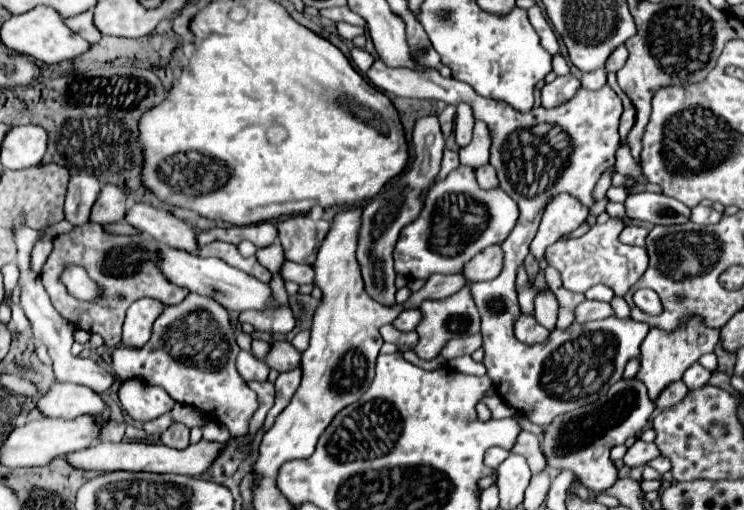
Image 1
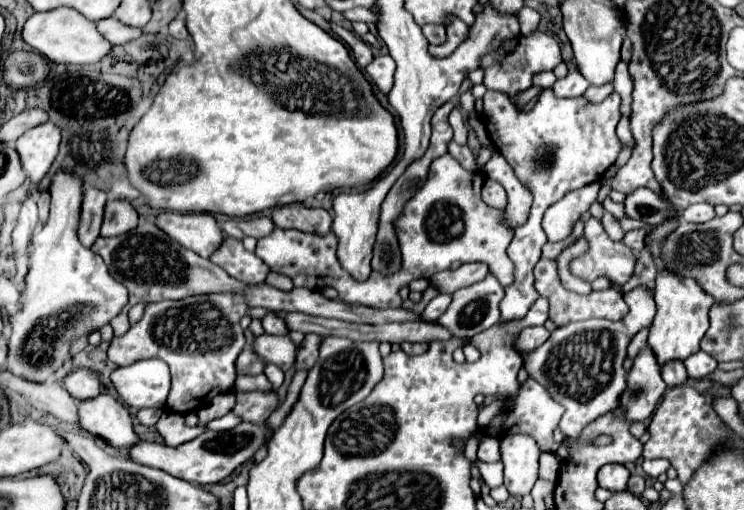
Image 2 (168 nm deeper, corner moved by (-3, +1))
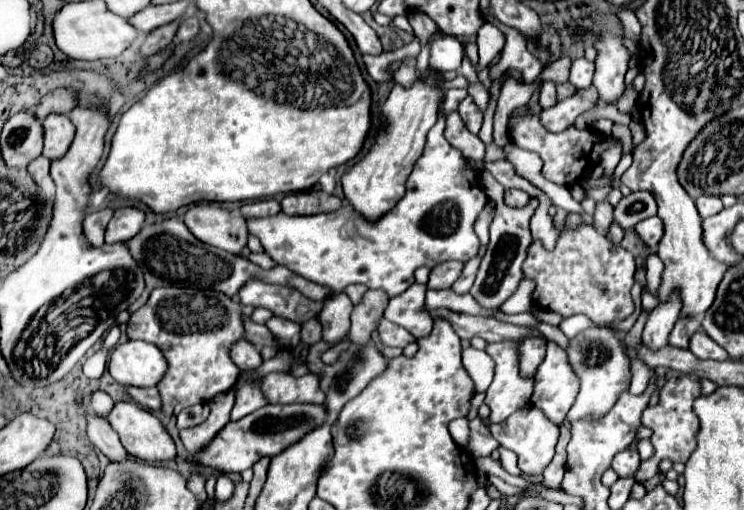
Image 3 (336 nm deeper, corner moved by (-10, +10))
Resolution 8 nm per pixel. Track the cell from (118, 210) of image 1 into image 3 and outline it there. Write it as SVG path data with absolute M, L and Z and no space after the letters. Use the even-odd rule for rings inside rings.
M135 206L115 210L105 232L105 242L115 244L115 242L131 240L135 234L139 234L143 222L145 222L145 212Z

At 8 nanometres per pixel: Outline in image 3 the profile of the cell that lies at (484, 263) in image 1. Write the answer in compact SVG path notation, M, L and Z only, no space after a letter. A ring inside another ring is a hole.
M441 262L431 270L427 288L439 290L439 288L451 288L453 282L459 278L463 270L463 262Z

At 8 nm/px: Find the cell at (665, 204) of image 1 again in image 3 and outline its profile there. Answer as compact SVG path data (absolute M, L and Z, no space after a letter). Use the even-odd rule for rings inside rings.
M631 192L629 196L623 196L621 202L613 208L613 222L623 226L623 230L633 228L643 218L655 216L657 204L655 198L647 192Z

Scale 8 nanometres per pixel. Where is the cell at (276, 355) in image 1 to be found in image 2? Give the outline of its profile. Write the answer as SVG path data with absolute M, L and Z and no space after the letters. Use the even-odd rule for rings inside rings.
M260 335L256 337L252 349L256 355L260 355L262 361L274 363L282 371L290 371L294 357L296 357L296 345L290 339L290 335Z

